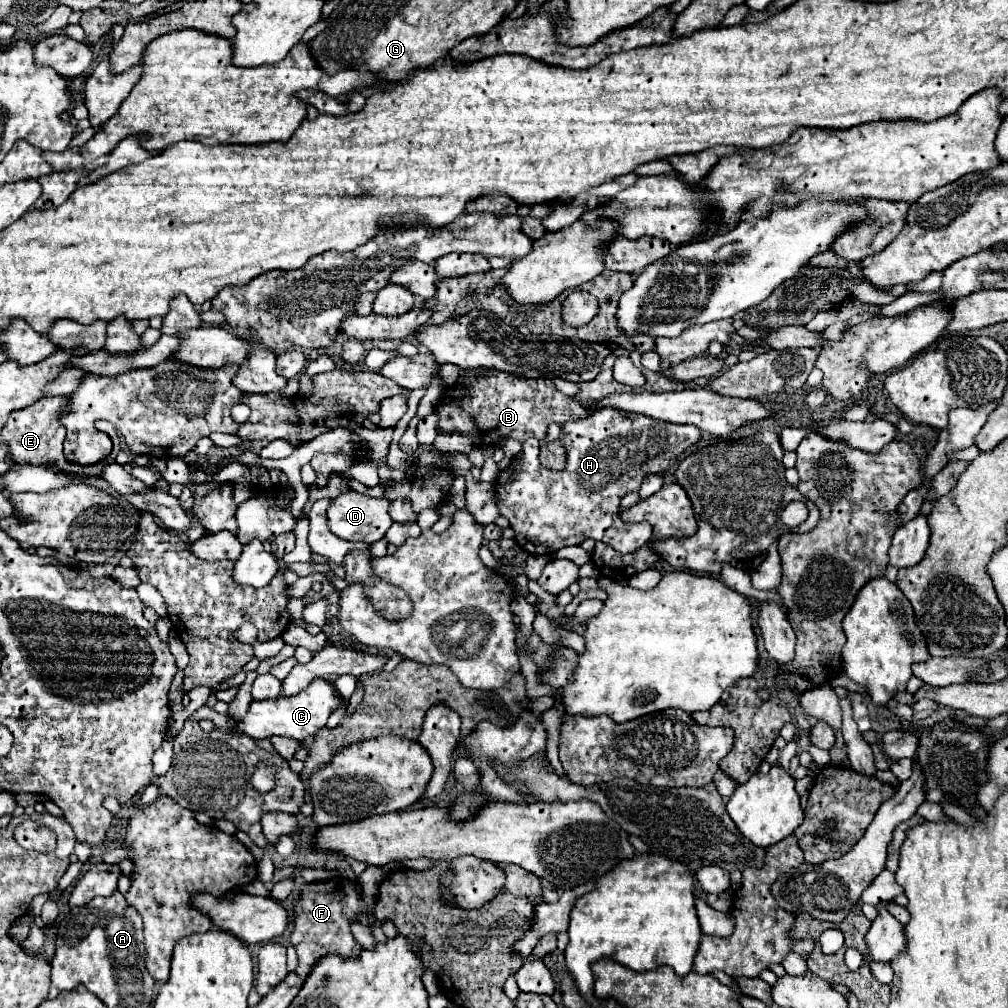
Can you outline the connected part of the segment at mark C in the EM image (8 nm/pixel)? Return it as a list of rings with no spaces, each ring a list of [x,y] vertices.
[[[316,678],[310,682],[308,688],[304,688],[296,696],[282,696],[276,700],[252,702],[248,714],[244,718],[236,718],[236,730],[244,730],[244,734],[252,738],[268,738],[272,734],[278,734],[278,736],[288,736],[292,740],[302,742],[306,738],[316,736],[316,732],[326,726],[328,716],[342,704],[346,704],[346,700],[340,696],[334,684],[328,680]]]

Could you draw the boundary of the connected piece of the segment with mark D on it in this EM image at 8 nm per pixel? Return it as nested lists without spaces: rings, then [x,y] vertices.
[[[358,492],[340,494],[328,506],[330,532],[350,542],[378,542],[392,526],[386,498],[370,498]]]

